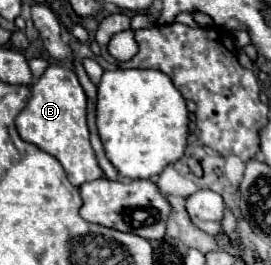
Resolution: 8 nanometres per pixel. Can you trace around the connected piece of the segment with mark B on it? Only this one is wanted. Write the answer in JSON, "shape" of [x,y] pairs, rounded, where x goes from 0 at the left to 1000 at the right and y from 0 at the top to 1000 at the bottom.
{"shape":[[[199,238],[118,321],[118,366],[111,366],[103,396],[59,442],[59,487],[66,487],[74,517],[103,540],[140,547],[170,577],[199,585],[229,615],[258,691],[280,706],[295,706],[317,683],[369,675],[384,660],[384,645],[362,623],[354,577],[332,547],[317,411],[325,411],[325,366],[295,321],[280,275],[258,253]]]}

